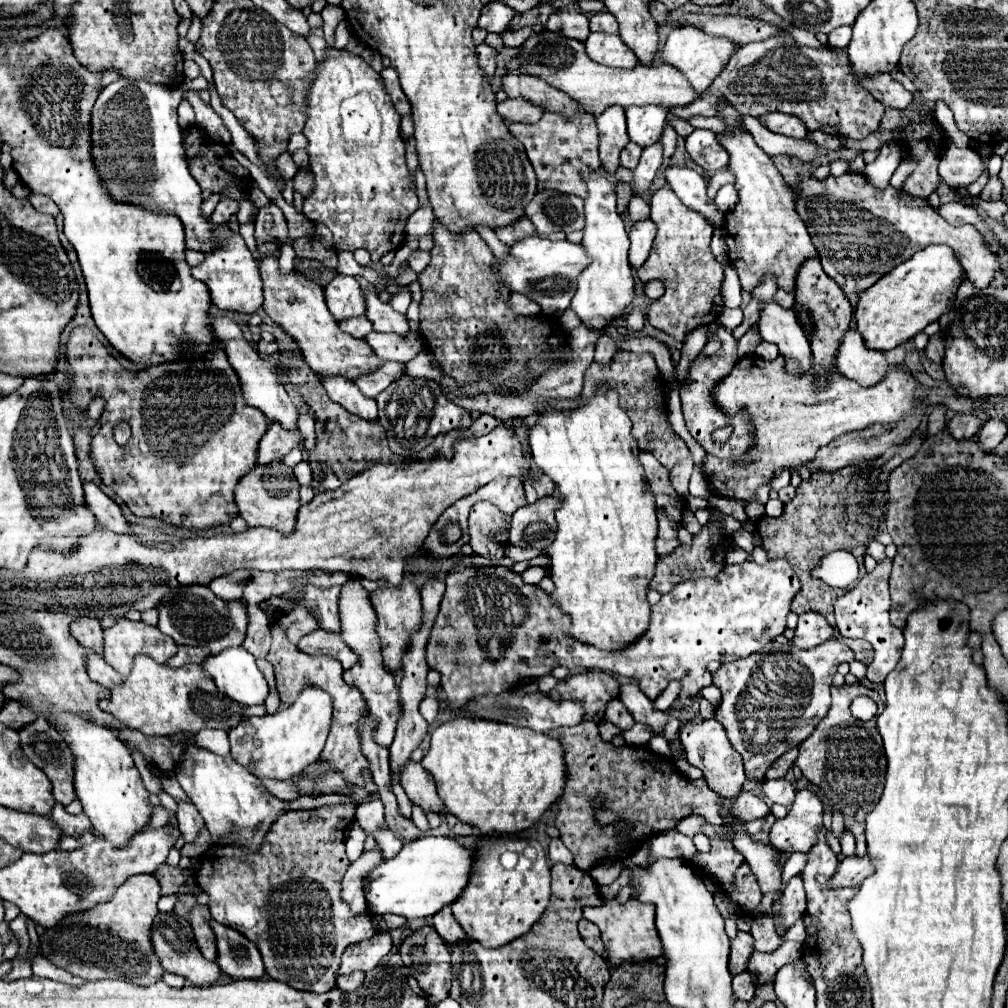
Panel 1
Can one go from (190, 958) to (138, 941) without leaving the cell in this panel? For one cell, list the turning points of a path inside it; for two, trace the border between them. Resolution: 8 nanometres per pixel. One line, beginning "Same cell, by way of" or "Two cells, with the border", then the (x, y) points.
Two cells, with the border (158, 911), (152, 924), (149, 941), (152, 943), (153, 951), (156, 953), (157, 959), (160, 961), (161, 967), (165, 972)

